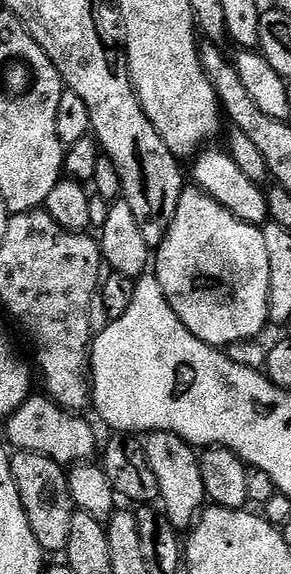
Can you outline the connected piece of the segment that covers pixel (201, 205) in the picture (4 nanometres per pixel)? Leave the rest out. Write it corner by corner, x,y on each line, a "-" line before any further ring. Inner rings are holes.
186,186
185,190
181,192
179,205
175,209
175,217
171,221
160,247
156,248
155,251
155,274
167,301
171,305
171,309
175,309
175,313
181,318
183,325
187,325
187,329
191,333
195,333
195,337
199,337
205,343
210,343
213,347
229,349
232,343
241,343
244,339
253,339
269,323
271,264
267,262
267,245
263,242
261,227
253,227
250,223
239,221
226,207
219,205
219,201
215,201
207,192
198,189
196,186

